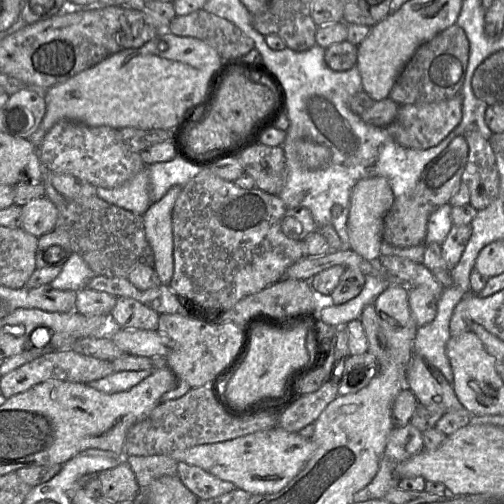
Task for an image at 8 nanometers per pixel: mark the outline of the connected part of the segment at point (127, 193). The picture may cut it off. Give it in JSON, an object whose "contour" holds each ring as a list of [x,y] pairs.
{"contour":[[[147,166],[134,177],[114,188],[96,189],[97,197],[120,208],[143,215],[151,205]]]}

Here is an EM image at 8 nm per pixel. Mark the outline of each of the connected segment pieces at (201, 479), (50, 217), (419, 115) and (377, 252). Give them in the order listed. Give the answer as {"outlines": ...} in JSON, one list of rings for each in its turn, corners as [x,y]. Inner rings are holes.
{"outlines":[[[[184,462],[177,463],[177,476],[199,500],[208,500],[237,489],[234,484],[221,480],[202,468]]],[[[47,197],[32,199],[22,206],[21,228],[33,236],[40,237],[55,229],[57,219],[57,207]]],[[[461,94],[452,99],[431,103],[399,105],[395,119],[386,127],[391,137],[402,147],[425,150],[436,146],[444,140],[460,123],[462,119]]],[[[375,176],[361,179],[354,185],[347,221],[350,250],[370,262],[377,262],[381,256],[383,242],[383,219],[394,201],[393,191],[385,177]]]]}

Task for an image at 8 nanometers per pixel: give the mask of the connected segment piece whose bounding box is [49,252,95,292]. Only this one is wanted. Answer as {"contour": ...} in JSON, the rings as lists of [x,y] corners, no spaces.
{"contour":[[[75,252],[61,268],[59,275],[49,284],[54,289],[78,292],[95,276],[84,259]]]}

